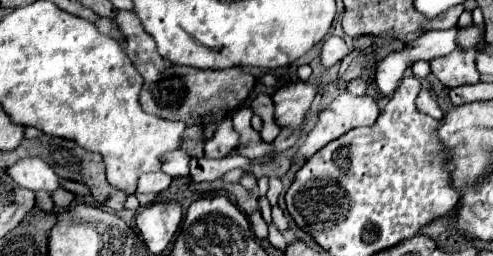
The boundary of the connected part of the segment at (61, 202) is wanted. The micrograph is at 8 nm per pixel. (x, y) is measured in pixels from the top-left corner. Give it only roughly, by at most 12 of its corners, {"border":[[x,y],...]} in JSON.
{"border":[[57,188],[53,202],[57,208],[67,208],[73,202],[73,194]]}

